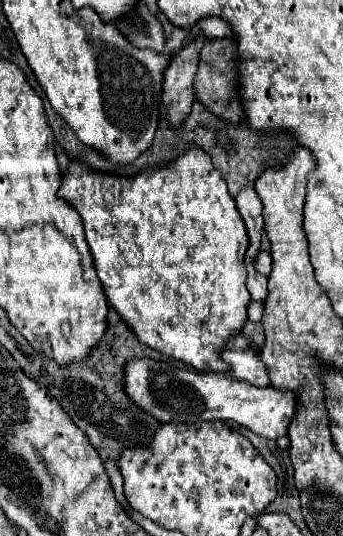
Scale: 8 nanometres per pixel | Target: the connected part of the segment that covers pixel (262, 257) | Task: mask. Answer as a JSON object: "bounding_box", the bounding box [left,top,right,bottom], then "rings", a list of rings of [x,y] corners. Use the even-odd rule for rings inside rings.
{"bounding_box":[254,250,272,276],"rings":[[[260,250],[260,252],[258,252],[258,256],[254,258],[254,268],[256,268],[260,274],[268,276],[268,274],[270,274],[270,270],[272,270],[272,258],[270,258],[270,252]]]}

